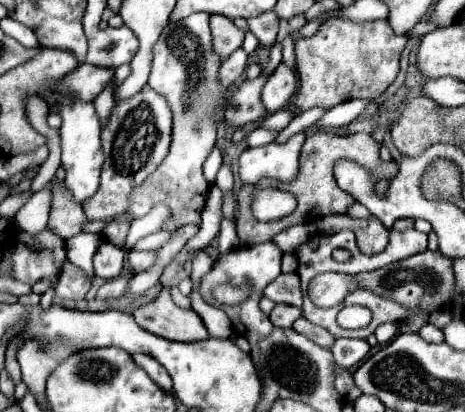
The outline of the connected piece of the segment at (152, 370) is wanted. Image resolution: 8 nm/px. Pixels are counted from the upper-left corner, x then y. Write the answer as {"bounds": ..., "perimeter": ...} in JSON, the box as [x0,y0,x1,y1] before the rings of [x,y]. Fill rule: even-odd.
{"bounds":[132,355,174,395],"perimeter":[[[134,355],[132,357],[136,361],[136,365],[140,365],[148,375],[150,379],[166,393],[174,395],[174,387],[172,387],[172,379],[168,375],[168,371],[164,371],[164,367],[160,363],[156,363],[156,359],[152,359],[150,355]]]}

